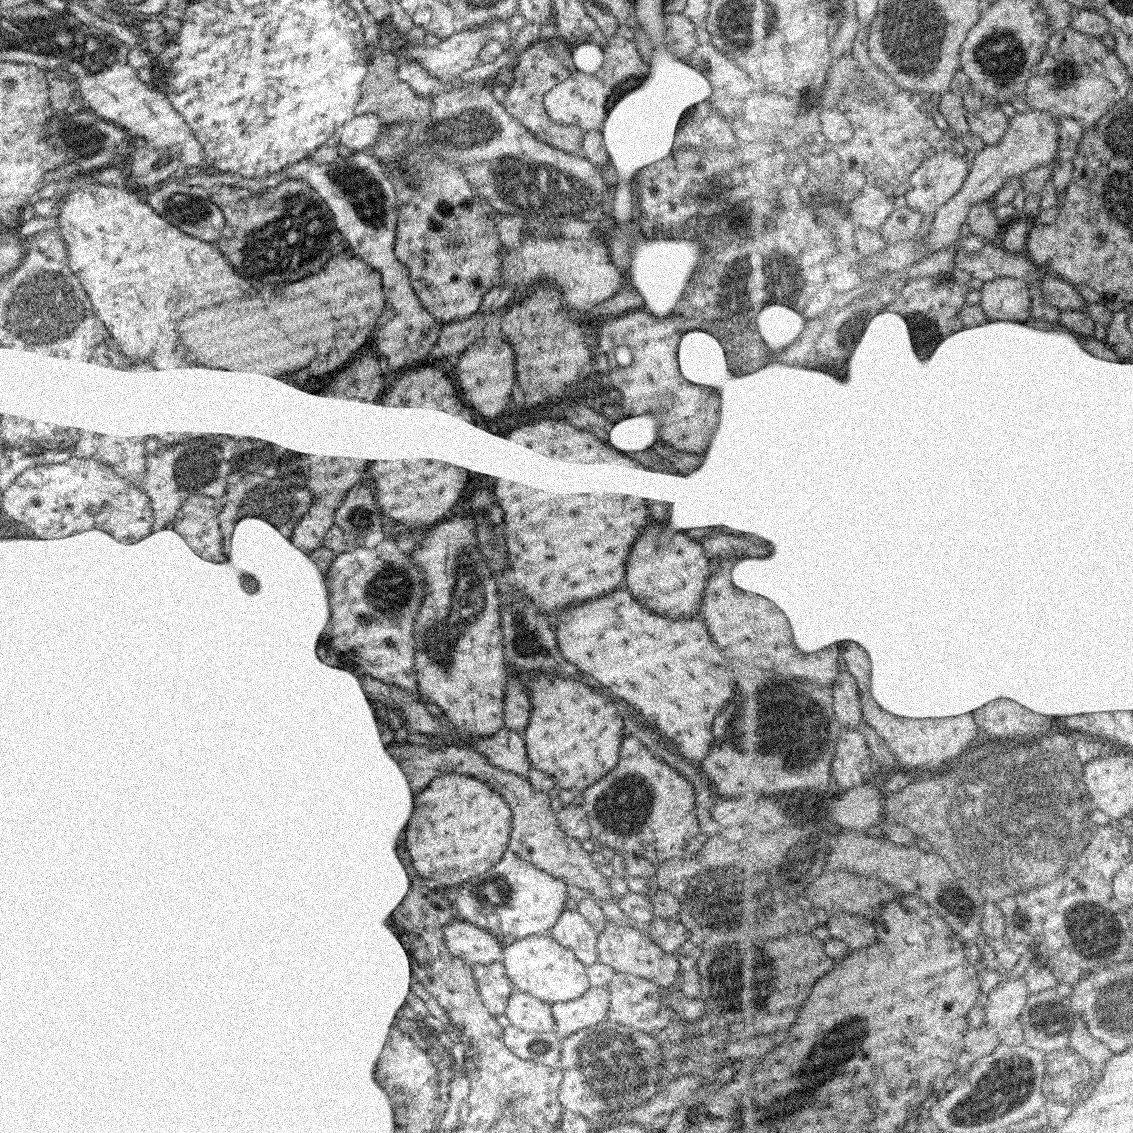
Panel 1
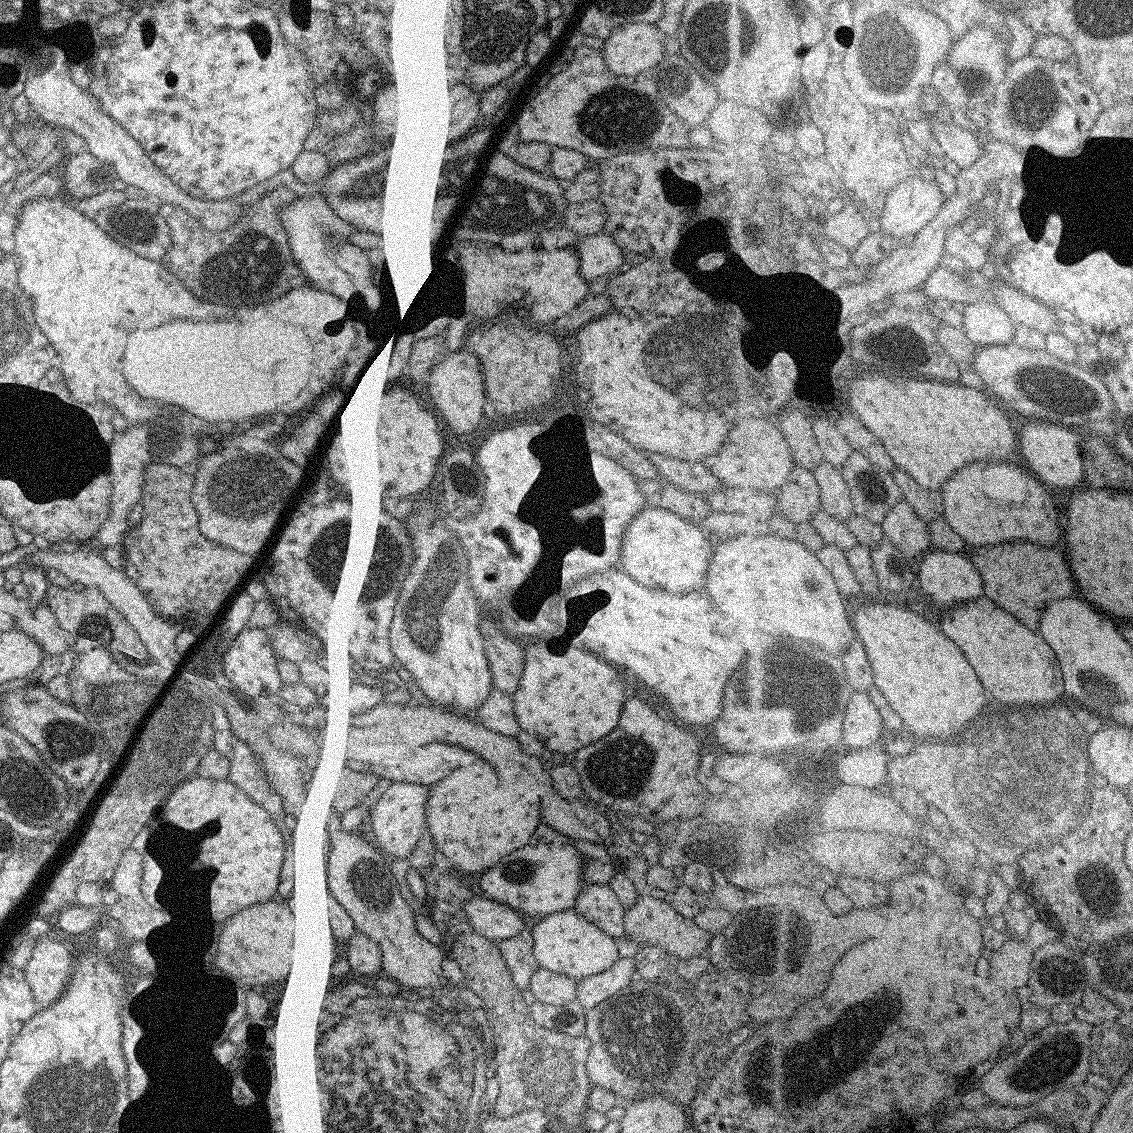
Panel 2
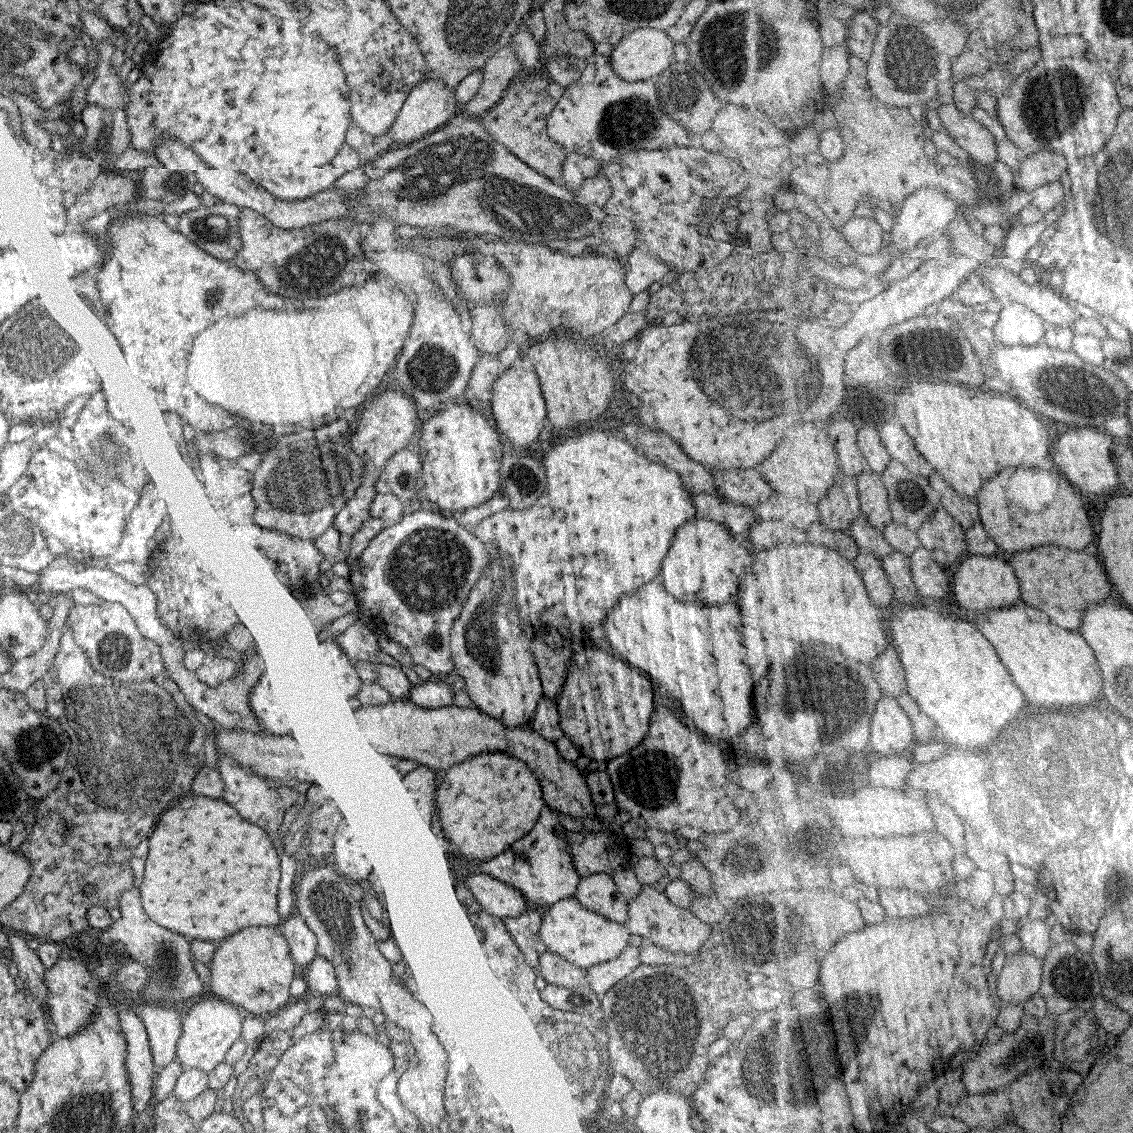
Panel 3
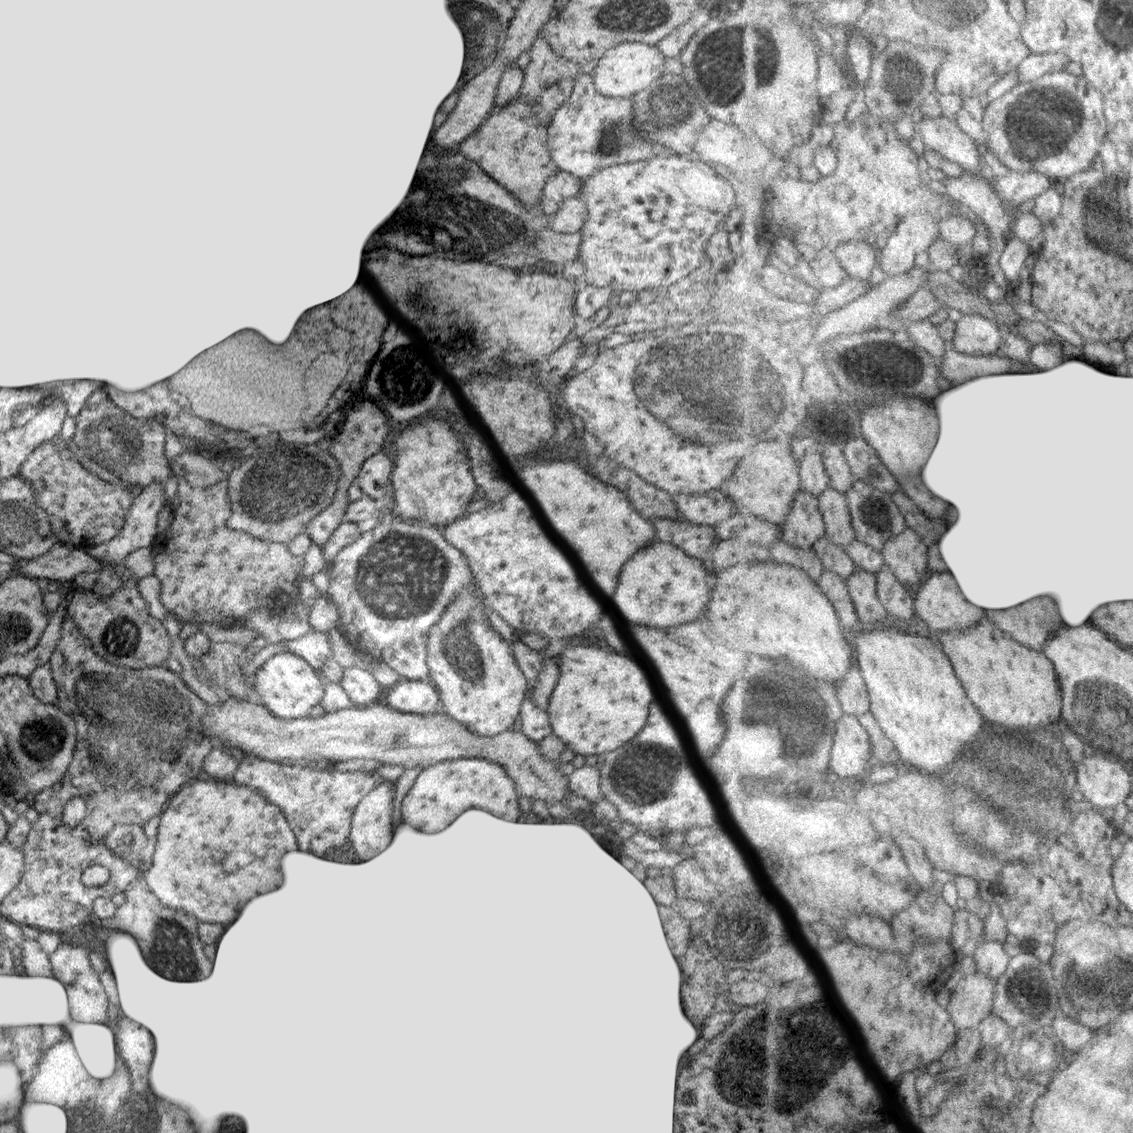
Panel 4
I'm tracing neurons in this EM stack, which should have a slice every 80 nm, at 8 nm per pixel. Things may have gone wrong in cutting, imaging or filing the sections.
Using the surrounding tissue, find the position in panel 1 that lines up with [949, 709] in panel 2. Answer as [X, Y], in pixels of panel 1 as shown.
[944, 747]

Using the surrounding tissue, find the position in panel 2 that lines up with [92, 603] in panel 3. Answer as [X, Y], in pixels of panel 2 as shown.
[64, 586]

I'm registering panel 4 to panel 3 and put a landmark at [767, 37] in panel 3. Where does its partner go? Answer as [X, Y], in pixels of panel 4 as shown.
[765, 49]

